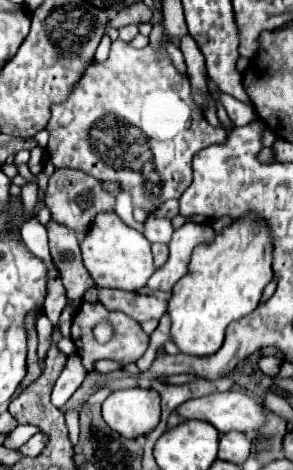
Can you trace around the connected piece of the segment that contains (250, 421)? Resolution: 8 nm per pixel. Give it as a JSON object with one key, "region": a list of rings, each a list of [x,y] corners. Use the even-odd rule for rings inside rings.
{"region":[[[227,390],[187,400],[177,408],[177,412],[187,420],[205,420],[213,424],[221,434],[231,430],[249,434],[263,426],[263,414],[267,414],[267,408],[257,404],[245,392]]]}

